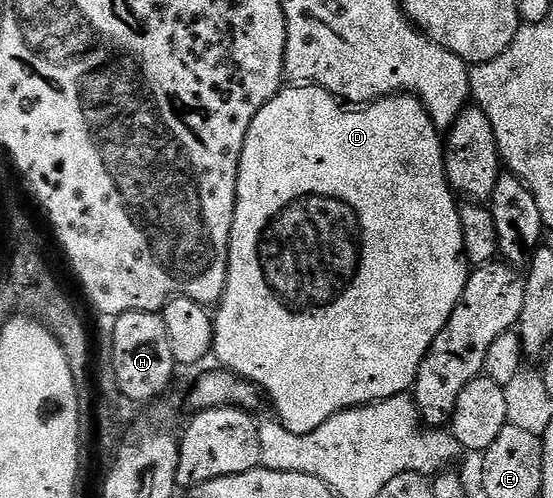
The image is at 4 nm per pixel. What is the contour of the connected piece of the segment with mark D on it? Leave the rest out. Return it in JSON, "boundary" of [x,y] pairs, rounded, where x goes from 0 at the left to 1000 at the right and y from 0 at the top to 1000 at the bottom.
{"boundary":[[[564,167],[510,177],[477,211],[468,231],[461,231],[439,287],[429,345],[429,414],[414,482],[414,542],[407,582],[383,631],[383,715],[392,717],[391,731],[447,761],[485,803],[488,797],[501,827],[495,829],[499,843],[528,869],[570,865],[570,857],[591,849],[599,833],[624,821],[738,791],[779,689],[787,689],[794,665],[801,665],[808,641],[816,641],[852,546],[852,534],[841,522],[834,432],[828,414],[819,414],[819,402],[823,390],[805,357],[799,269],[752,195],[712,191],[651,215],[626,215],[600,187]]]}

